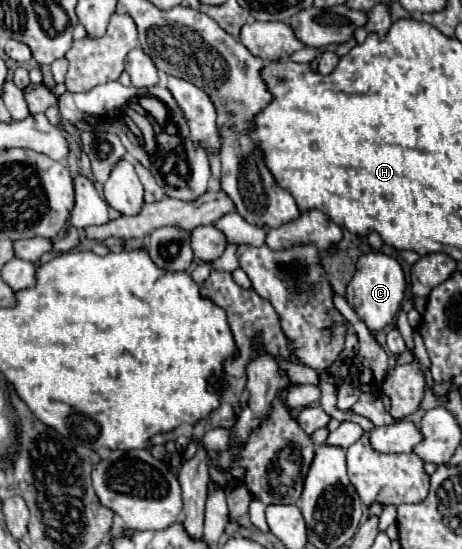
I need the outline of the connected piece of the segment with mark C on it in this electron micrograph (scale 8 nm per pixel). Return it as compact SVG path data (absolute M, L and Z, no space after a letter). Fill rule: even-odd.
M373 250L359 256L357 272L353 280L347 284L347 302L367 324L367 328L371 332L377 332L377 330L383 330L397 314L401 300L405 296L405 288L407 288L407 282L405 282L401 264L393 256Z

